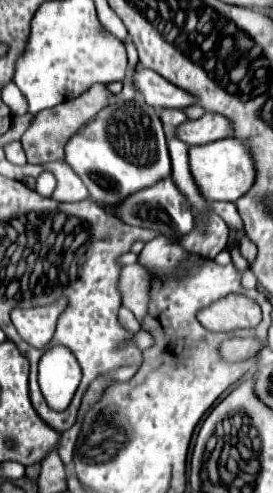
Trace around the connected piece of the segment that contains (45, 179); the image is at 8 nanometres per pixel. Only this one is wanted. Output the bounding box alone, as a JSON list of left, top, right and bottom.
[36,173,56,197]

